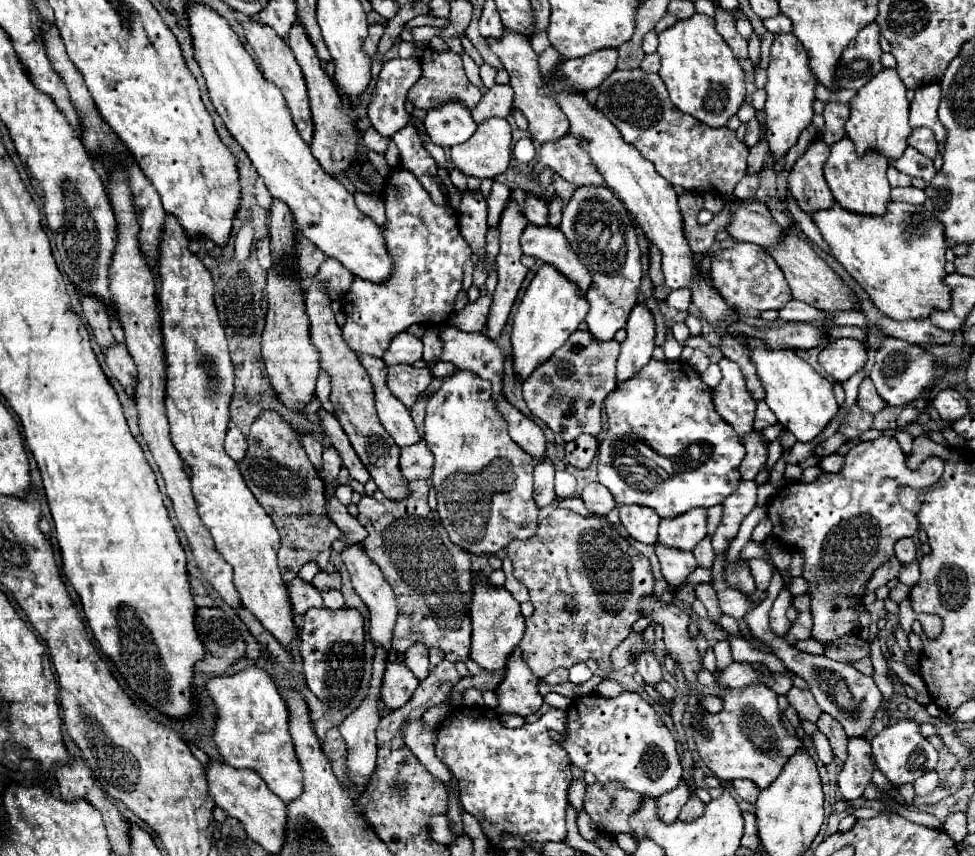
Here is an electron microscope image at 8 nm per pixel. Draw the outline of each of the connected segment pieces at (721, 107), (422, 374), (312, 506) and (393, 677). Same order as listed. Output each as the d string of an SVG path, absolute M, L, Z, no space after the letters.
M694 14L688 20L678 20L672 28L658 34L658 54L662 58L660 78L664 80L672 104L700 120L710 128L726 126L746 100L746 80L740 62L730 46L716 32L714 20L704 14Z
M390 366L388 368L388 388L406 406L412 408L418 396L424 394L432 380L428 368L414 366Z
M264 412L264 416L256 418L252 424L248 434L248 454L240 462L240 472L250 492L280 532L278 566L284 582L292 582L308 562L316 562L320 570L324 570L330 560L330 546L340 536L340 530L326 514L324 482L312 468L300 438L288 424L284 424L284 420L280 420L280 416L276 416L276 412Z
M388 662L386 672L382 676L380 700L384 702L386 708L398 710L410 700L418 684L420 682L416 680L416 676L412 676L404 662Z

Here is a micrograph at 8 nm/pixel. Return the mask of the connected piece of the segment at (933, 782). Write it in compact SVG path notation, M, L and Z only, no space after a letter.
M932 770L932 772L924 774L920 780L916 780L914 790L916 790L916 794L930 794L936 786L938 786L938 772Z

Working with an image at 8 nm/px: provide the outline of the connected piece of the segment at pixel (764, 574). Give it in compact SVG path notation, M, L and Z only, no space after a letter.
M752 558L748 560L748 568L750 568L750 574L754 578L754 584L758 590L766 590L768 584L770 584L770 578L772 578L772 570L774 570L774 564L768 560L768 558Z

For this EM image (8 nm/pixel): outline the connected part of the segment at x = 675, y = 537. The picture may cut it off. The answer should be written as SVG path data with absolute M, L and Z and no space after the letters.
M696 508L676 520L662 520L658 528L658 544L676 550L694 550L706 536L706 510Z

